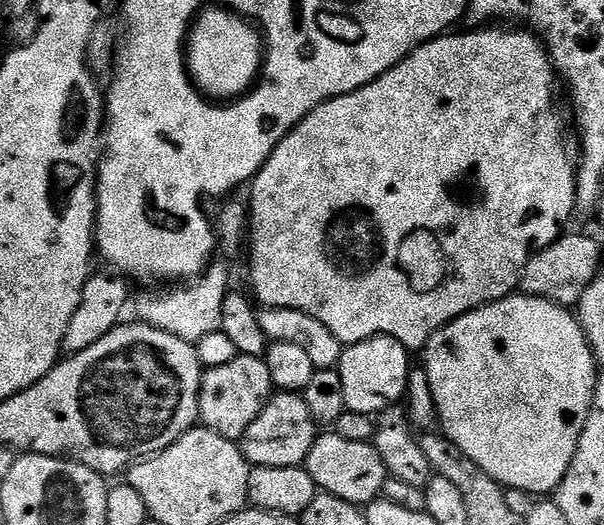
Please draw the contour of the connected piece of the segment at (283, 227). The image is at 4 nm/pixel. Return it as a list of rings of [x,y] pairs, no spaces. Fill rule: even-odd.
[[[488,25],[483,29],[468,29],[465,35],[452,35],[456,33],[445,33],[437,35],[430,42],[424,43],[418,49],[414,49],[411,55],[407,55],[399,65],[394,69],[390,69],[382,77],[378,77],[370,85],[366,85],[362,89],[358,89],[349,95],[342,97],[334,97],[330,101],[326,101],[322,105],[318,105],[318,109],[314,109],[307,117],[301,121],[298,126],[292,130],[286,138],[280,142],[274,149],[274,153],[266,161],[266,165],[262,165],[262,169],[256,174],[256,178],[250,184],[252,190],[252,203],[250,202],[250,247],[252,243],[252,287],[256,290],[255,298],[264,302],[265,308],[269,307],[289,307],[295,311],[306,313],[310,317],[314,317],[318,321],[322,321],[322,325],[326,325],[326,329],[330,329],[330,333],[334,333],[334,337],[342,345],[351,345],[366,341],[375,335],[389,335],[397,338],[412,353],[423,352],[425,345],[430,341],[430,337],[434,337],[434,333],[438,333],[447,325],[453,323],[458,317],[462,317],[466,313],[470,313],[474,309],[486,306],[487,303],[493,303],[499,299],[505,299],[507,295],[513,294],[517,290],[520,273],[524,270],[524,266],[529,261],[530,252],[541,251],[546,249],[555,239],[559,239],[565,234],[566,227],[564,222],[576,211],[576,173],[577,164],[574,162],[574,155],[568,152],[568,143],[564,140],[564,119],[560,116],[560,111],[556,108],[556,83],[558,87],[558,76],[552,66],[552,61],[548,57],[544,44],[527,29],[512,29],[516,31],[507,31],[504,25]]]

